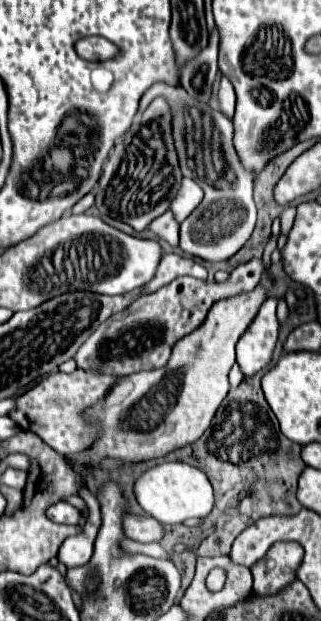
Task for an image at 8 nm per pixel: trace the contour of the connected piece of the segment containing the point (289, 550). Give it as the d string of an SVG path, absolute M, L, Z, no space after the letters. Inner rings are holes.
M293 541L275 543L263 561L251 567L253 591L257 595L273 595L295 579L295 571L303 559L303 547Z

